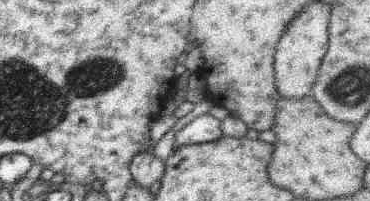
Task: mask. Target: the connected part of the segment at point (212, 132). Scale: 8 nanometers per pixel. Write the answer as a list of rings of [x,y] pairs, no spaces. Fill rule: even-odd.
[[[209,113],[199,115],[188,124],[185,124],[185,127],[179,128],[179,131],[175,134],[174,145],[178,147],[215,141],[223,136],[220,125],[221,120]]]

